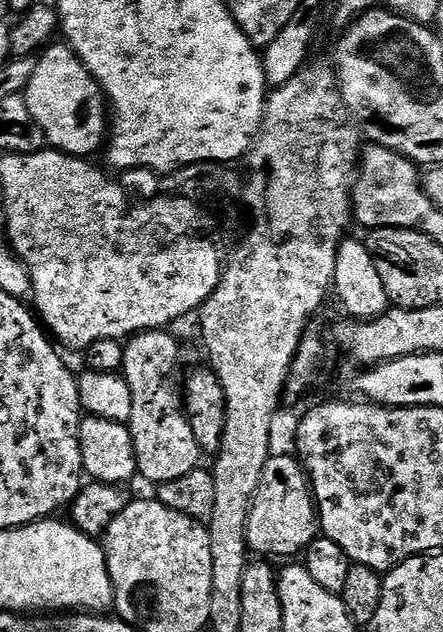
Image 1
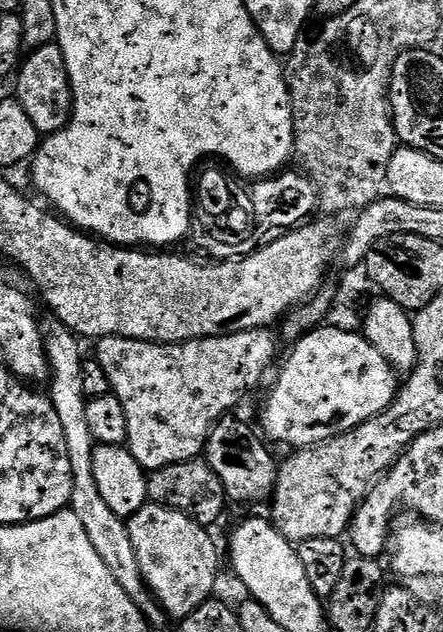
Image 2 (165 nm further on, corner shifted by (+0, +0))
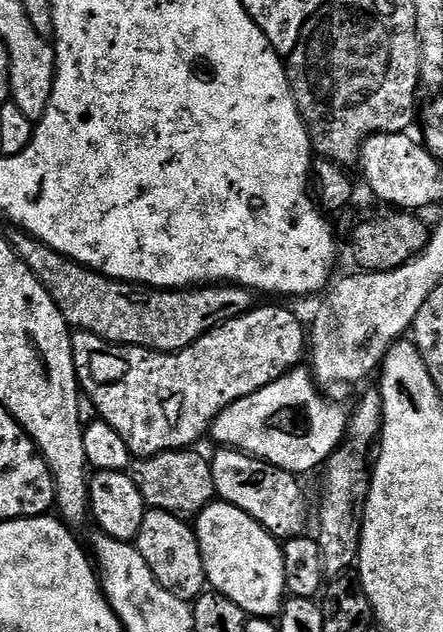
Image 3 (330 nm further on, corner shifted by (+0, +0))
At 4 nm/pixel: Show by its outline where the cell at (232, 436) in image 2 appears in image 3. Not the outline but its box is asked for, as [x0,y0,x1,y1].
[211,446,308,542]

